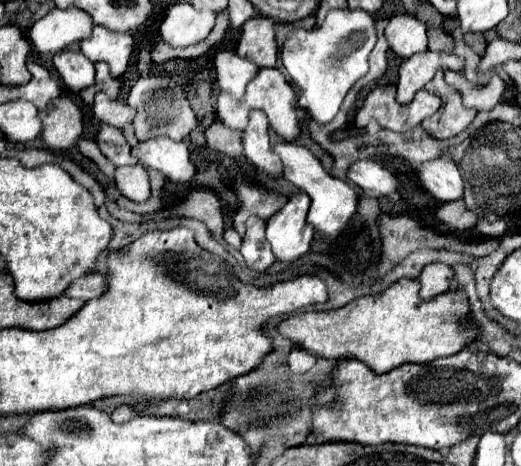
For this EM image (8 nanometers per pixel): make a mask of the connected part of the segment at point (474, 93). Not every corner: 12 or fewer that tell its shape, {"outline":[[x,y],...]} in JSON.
{"outline":[[446,72],[464,106],[492,110],[504,92],[494,72],[488,84],[472,84],[464,72]]}

